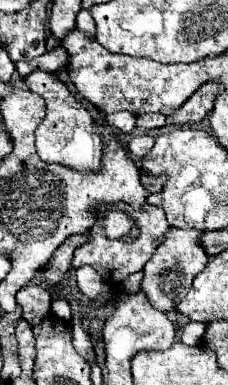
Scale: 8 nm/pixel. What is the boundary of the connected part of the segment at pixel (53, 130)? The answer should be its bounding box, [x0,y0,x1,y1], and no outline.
[26,71,104,171]

